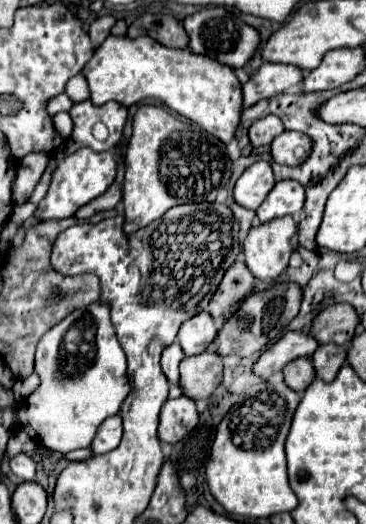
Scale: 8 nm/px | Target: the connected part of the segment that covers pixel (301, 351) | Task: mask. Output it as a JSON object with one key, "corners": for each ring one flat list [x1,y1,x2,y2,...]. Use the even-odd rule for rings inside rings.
{"corners":[[287,331,279,341,261,353,253,365,253,373,261,379,269,379,275,371,281,371,289,361,297,357,309,357,315,353,319,343,303,331]]}

